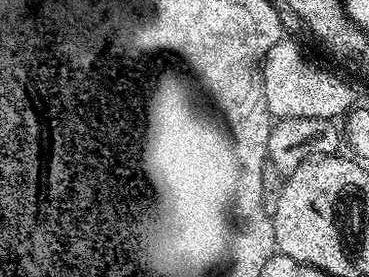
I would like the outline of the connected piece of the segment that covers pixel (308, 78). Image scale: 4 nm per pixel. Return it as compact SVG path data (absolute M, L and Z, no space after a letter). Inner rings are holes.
M281 40L270 48L264 57L264 91L266 108L273 119L282 118L331 118L339 119L353 109L352 90L336 74L320 66L307 66L304 54L296 42Z

